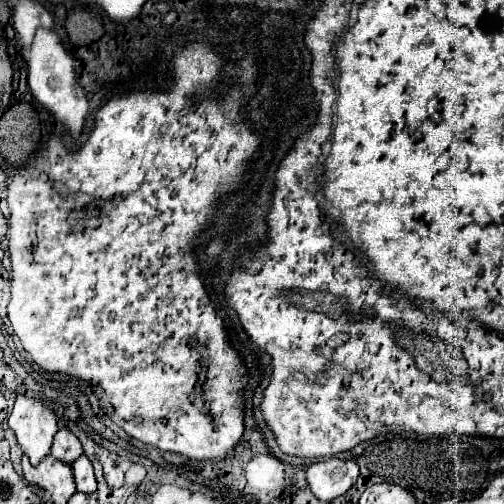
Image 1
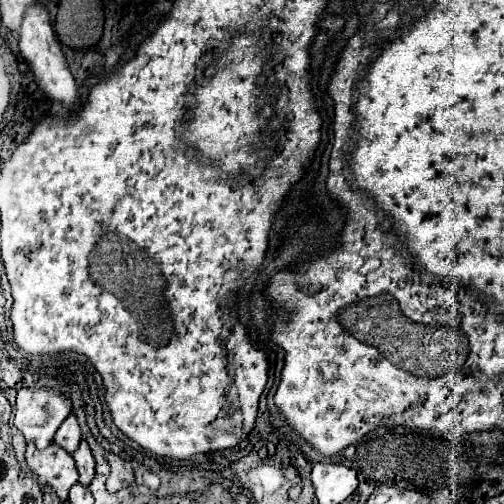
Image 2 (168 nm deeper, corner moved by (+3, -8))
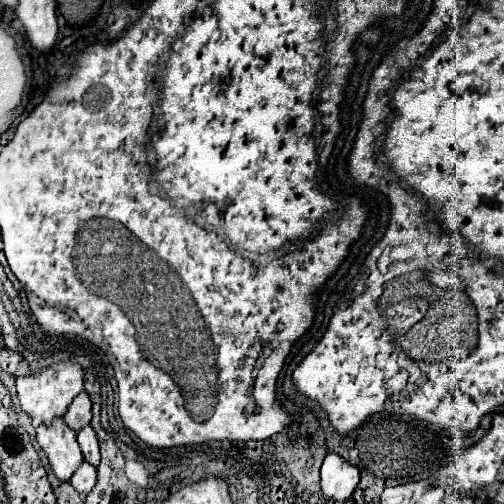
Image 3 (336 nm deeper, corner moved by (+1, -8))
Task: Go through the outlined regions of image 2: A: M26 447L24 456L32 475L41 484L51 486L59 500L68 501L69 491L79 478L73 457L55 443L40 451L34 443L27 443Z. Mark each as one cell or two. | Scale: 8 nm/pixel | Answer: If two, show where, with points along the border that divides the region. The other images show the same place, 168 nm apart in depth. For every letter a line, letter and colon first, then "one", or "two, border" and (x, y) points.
A: one

